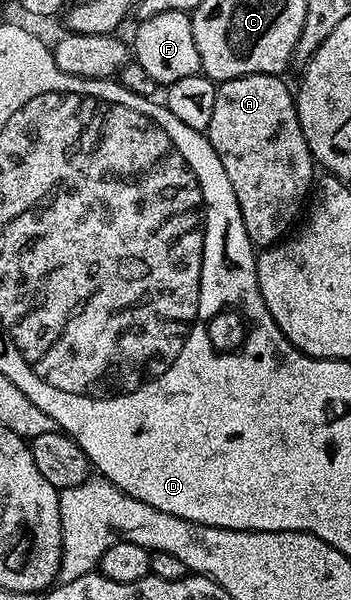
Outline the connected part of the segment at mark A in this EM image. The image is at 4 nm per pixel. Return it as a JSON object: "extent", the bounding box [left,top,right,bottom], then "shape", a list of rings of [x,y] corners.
{"extent":[205,75,317,249],"shape":[[[246,75],[226,79],[218,84],[215,88],[217,101],[213,104],[213,117],[205,132],[217,157],[221,157],[221,165],[225,165],[229,185],[233,185],[237,205],[245,221],[245,233],[249,233],[252,244],[259,249],[280,242],[292,230],[296,222],[295,214],[298,213],[299,206],[300,211],[304,206],[317,175],[317,164],[311,158],[305,133],[301,133],[301,121],[297,117],[292,88],[287,88],[283,81],[278,75]]]}

